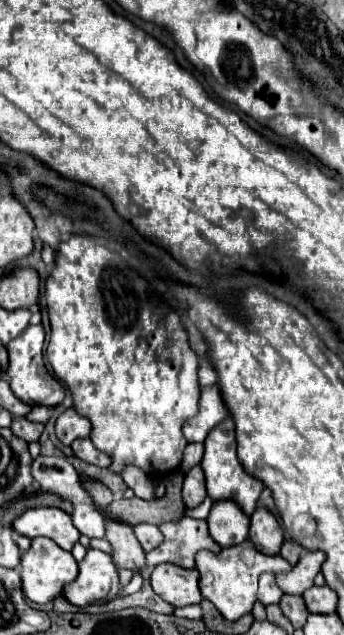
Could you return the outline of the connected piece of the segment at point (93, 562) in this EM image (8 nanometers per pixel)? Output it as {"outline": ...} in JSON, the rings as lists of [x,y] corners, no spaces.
{"outline":[[[87,550],[87,556],[79,562],[79,574],[73,584],[63,590],[63,598],[73,606],[103,604],[119,594],[117,566],[111,556],[101,550]]]}

